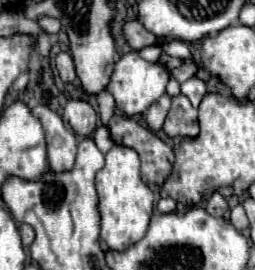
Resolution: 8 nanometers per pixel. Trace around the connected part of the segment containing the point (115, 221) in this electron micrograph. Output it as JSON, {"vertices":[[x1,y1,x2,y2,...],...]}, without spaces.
{"vertices":[[114,144,106,154,104,168,96,174,96,190,100,196,100,214,102,214,102,240,112,250,126,250,136,244,148,230,148,222,152,216,154,194,140,178,140,158,128,148]]}

